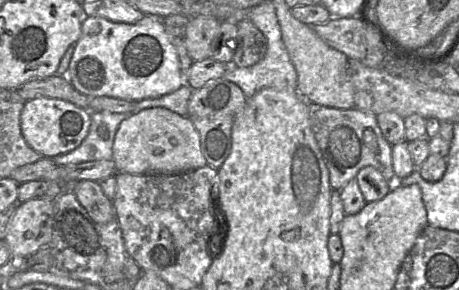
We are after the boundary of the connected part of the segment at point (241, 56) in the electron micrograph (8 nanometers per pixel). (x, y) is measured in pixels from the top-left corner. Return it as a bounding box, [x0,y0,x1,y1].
[232,19,267,68]

